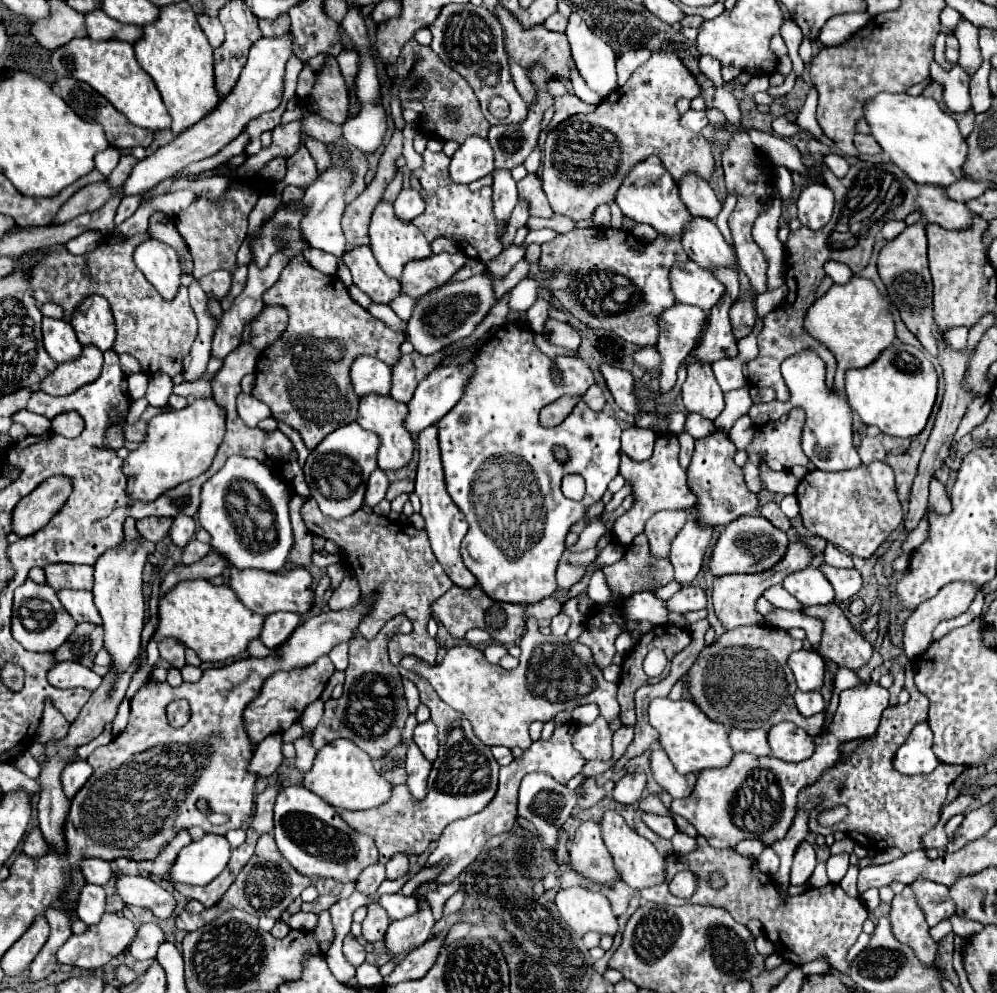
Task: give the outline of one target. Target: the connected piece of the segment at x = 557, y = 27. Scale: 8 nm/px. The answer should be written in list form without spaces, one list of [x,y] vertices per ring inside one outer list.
[[[556,12],[554,16],[550,16],[550,18],[544,22],[544,28],[554,30],[554,32],[564,32],[564,30],[566,30],[566,24],[568,24],[568,16],[562,16],[560,12]]]

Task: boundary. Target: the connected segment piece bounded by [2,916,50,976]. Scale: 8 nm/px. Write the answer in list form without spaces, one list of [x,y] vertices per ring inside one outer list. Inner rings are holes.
[[[38,916],[32,922],[26,934],[22,934],[22,938],[2,956],[2,970],[6,972],[6,976],[20,976],[30,966],[30,962],[46,942],[48,930],[50,928],[44,916]]]

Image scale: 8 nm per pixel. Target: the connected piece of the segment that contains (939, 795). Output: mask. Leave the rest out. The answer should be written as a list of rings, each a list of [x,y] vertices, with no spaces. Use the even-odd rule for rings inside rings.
[[[906,664],[906,690],[910,692],[910,702],[904,706],[890,706],[880,720],[880,726],[876,734],[868,740],[864,740],[850,758],[844,754],[844,758],[838,762],[838,766],[826,770],[822,776],[822,782],[818,786],[810,786],[802,790],[798,798],[798,808],[802,808],[802,802],[814,794],[814,790],[826,790],[826,802],[810,814],[810,832],[828,836],[830,832],[844,832],[848,838],[864,846],[866,850],[878,854],[888,846],[900,848],[904,854],[922,850],[922,836],[938,824],[942,804],[946,800],[948,786],[966,770],[966,766],[946,766],[940,764],[936,772],[930,772],[928,776],[904,776],[898,774],[892,766],[896,750],[904,744],[908,738],[912,726],[918,722],[918,710],[928,710],[928,700],[924,694],[920,694],[914,686],[914,664]],[[836,806],[846,806],[848,816],[834,824],[834,826],[820,826],[818,816],[824,810],[832,810]]]

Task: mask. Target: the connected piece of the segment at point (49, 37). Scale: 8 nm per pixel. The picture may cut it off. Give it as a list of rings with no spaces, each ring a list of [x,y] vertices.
[[[50,2],[50,18],[32,24],[32,34],[46,50],[56,50],[72,38],[88,36],[84,14],[72,10],[66,2]]]

